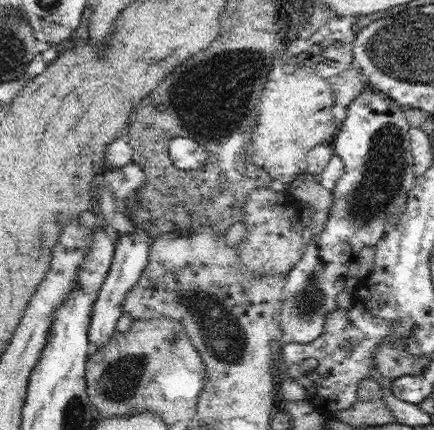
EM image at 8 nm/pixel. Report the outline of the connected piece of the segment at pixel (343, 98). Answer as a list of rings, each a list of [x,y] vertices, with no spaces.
[[[353,61],[345,71],[337,74],[331,80],[332,93],[337,104],[347,108],[355,97],[363,91],[367,85],[365,77],[361,73],[360,65]]]

